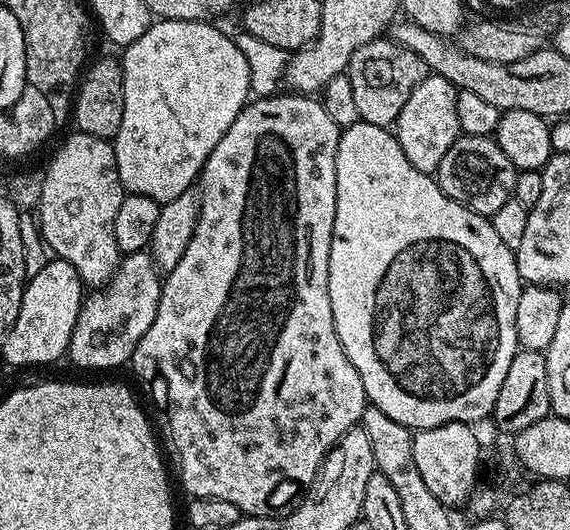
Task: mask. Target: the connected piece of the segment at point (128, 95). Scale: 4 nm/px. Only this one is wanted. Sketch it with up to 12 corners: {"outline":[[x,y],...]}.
{"outline":[[152,21],[122,51],[123,189],[202,175],[251,94],[238,41]]}

